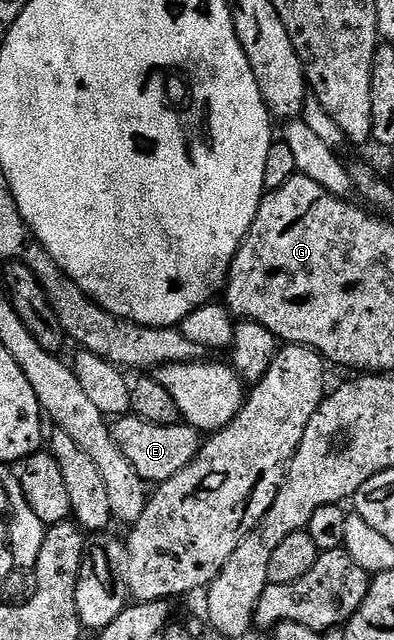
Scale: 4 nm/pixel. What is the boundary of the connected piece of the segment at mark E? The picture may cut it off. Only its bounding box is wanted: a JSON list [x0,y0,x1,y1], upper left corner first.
[111,414,203,486]

